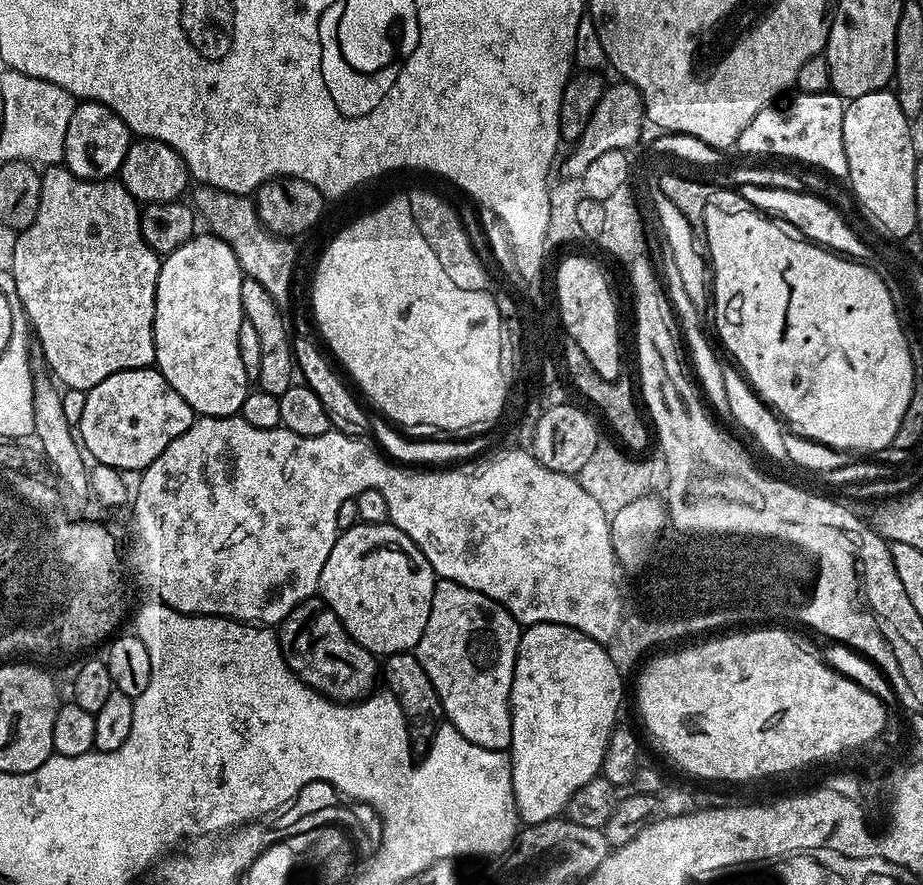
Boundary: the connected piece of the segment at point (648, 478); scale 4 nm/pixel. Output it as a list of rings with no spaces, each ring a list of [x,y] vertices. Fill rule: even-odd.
[[[600,442],[594,450],[594,454],[576,476],[582,488],[594,497],[604,513],[611,516],[626,503],[634,502],[635,498],[649,495],[651,492],[659,496],[667,493],[669,471],[666,470],[666,462],[662,454],[656,454],[654,458],[640,460],[644,458],[632,457],[615,443],[612,444]]]

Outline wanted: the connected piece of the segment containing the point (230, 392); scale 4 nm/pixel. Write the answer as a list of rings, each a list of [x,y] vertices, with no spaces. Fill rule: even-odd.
[[[193,235],[178,250],[163,257],[158,286],[156,287],[156,317],[154,318],[155,367],[186,398],[193,413],[200,416],[237,415],[242,402],[250,391],[250,377],[242,366],[242,354],[238,354],[238,330],[246,323],[242,310],[242,282],[245,274],[240,269],[234,250],[214,235]]]

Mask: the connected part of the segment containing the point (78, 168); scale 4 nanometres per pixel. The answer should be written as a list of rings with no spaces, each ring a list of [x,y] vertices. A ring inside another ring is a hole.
[[[85,100],[77,103],[66,126],[63,167],[84,180],[107,180],[119,173],[129,143],[128,128],[122,122],[122,118],[114,114],[114,110],[93,100]]]

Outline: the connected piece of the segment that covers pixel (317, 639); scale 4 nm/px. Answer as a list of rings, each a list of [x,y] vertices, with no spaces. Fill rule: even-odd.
[[[309,598],[297,606],[279,625],[278,639],[290,670],[329,700],[355,702],[377,687],[377,657],[345,630],[323,598]]]

